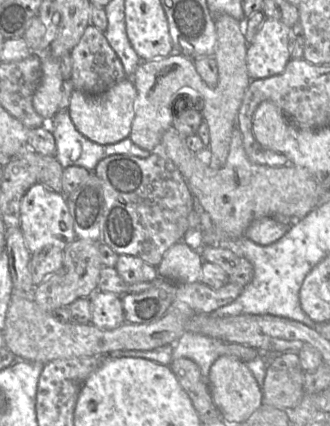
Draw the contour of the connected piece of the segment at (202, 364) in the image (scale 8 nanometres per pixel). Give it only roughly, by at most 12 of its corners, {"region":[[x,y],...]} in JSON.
{"region":[[185,332],[173,347],[172,360],[189,358],[208,381],[224,341]]}

